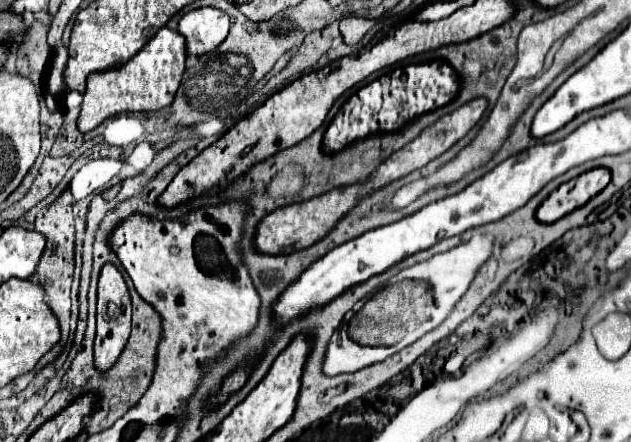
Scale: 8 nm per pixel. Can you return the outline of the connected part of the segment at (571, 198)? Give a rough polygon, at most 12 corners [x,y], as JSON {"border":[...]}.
{"border":[[591,169],[555,189],[539,207],[541,223],[555,223],[583,207],[611,181]]}

